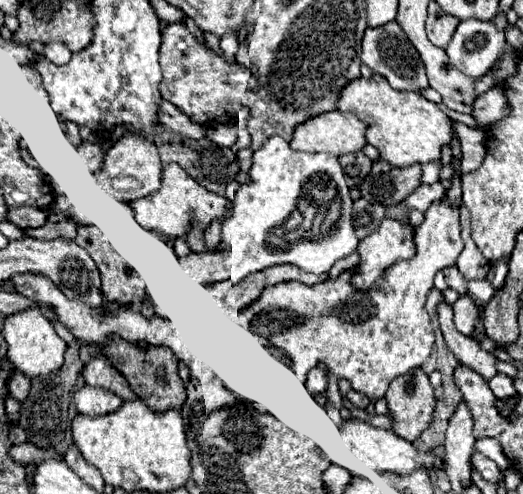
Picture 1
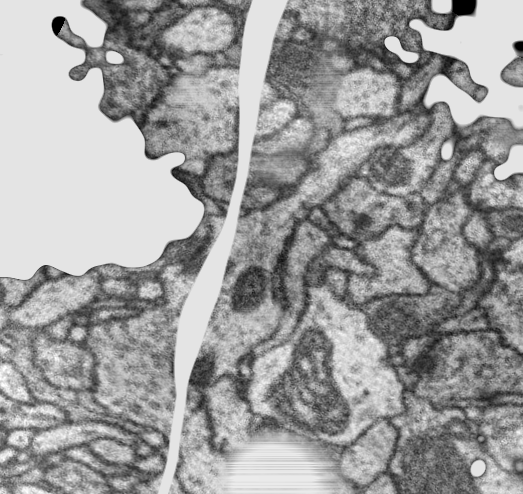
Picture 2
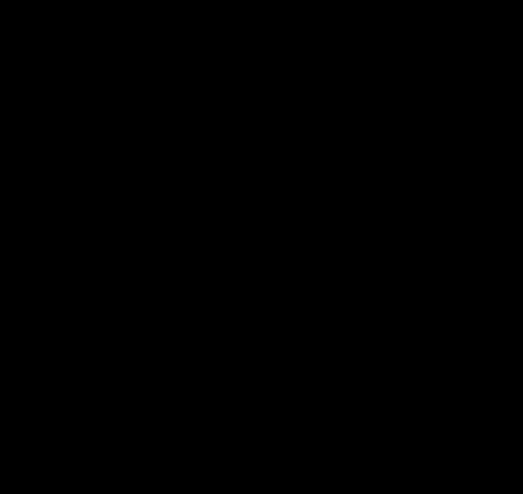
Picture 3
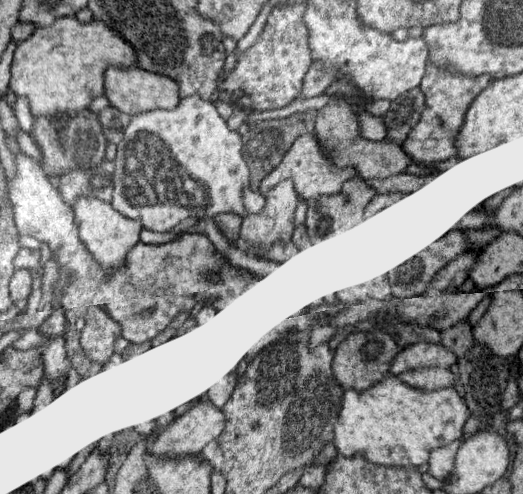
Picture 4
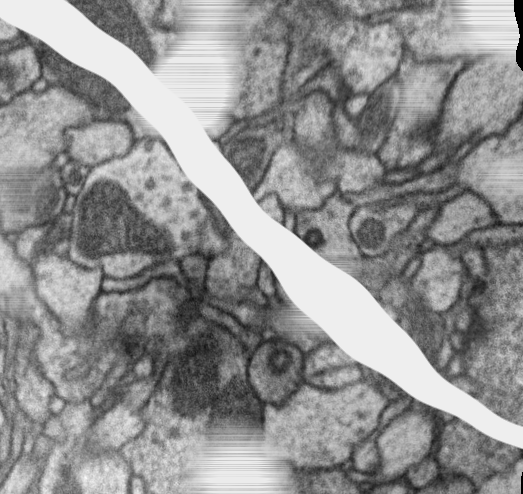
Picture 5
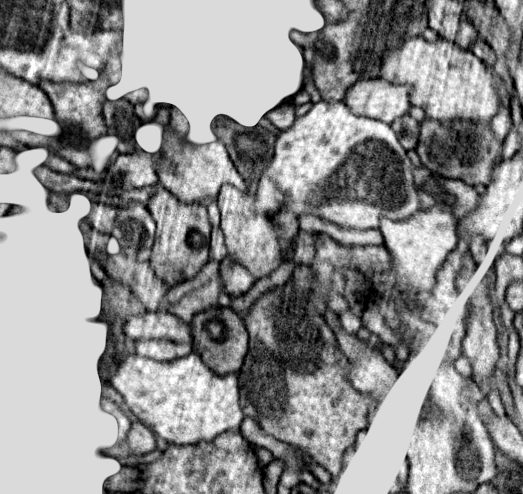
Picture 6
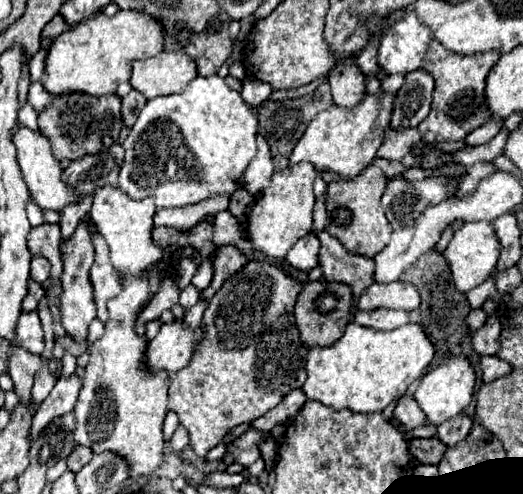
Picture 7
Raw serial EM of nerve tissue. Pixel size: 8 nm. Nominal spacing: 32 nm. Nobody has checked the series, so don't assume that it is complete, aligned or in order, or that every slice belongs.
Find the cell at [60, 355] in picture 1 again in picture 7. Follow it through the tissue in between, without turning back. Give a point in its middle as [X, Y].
[474, 252]

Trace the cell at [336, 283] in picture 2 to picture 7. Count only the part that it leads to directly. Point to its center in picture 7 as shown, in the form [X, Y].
[256, 177]

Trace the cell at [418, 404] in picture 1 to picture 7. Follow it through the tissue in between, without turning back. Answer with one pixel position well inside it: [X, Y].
[78, 309]

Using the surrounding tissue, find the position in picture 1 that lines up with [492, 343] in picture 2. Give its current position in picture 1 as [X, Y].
[167, 84]

